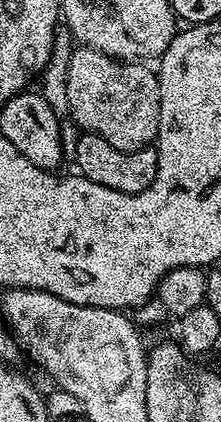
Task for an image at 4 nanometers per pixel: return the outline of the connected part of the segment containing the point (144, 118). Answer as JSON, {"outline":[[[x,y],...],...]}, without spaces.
{"outline":[[[76,47],[69,58],[66,93],[71,120],[83,132],[92,132],[117,150],[148,147],[159,134],[159,77],[143,62],[115,59],[95,49]]]}

